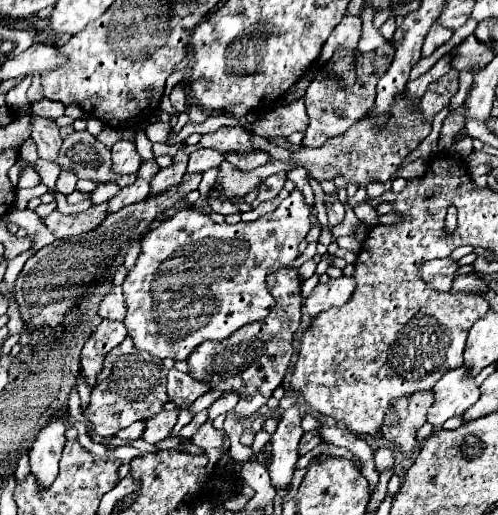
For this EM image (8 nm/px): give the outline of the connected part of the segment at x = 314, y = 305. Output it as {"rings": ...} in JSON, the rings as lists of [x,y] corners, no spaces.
{"rings":[[[347,276],[329,280],[327,284],[317,284],[311,296],[305,300],[305,310],[309,312],[311,318],[315,318],[319,312],[327,308],[343,306],[345,302],[349,302],[353,292],[355,292],[355,280]]]}

